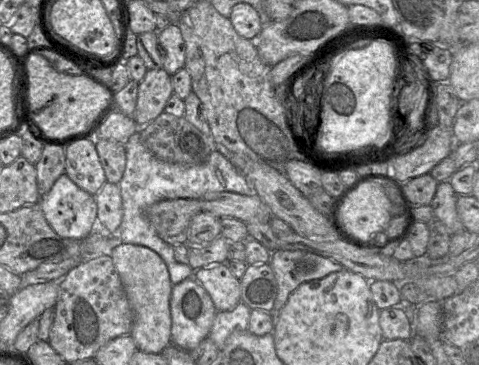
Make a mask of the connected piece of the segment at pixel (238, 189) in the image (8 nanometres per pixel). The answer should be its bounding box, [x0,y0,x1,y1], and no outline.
[115,129,255,285]

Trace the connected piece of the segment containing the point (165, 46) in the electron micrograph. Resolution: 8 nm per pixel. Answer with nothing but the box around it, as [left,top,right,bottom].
[158,22,185,75]

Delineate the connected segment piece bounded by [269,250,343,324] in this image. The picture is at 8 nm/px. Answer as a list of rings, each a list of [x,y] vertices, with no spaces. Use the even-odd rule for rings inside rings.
[[[276,250],[274,252],[271,252],[269,264],[270,264],[270,266],[273,270],[275,280],[276,280],[276,284],[277,284],[277,295],[276,295],[276,299],[275,299],[275,302],[274,302],[274,312],[273,312],[273,314],[274,314],[274,324],[275,324],[275,314],[278,313],[283,308],[283,306],[286,304],[290,294],[299,285],[301,285],[302,283],[305,283],[305,282],[312,281],[312,280],[320,280],[320,279],[324,278],[325,276],[327,276],[328,274],[332,273],[332,272],[337,272],[337,271],[340,271],[340,270],[343,269],[343,266],[340,263],[336,262],[335,260],[333,260],[333,259],[331,259],[327,256],[324,256],[322,254],[311,252],[311,251],[306,251],[306,250]]]

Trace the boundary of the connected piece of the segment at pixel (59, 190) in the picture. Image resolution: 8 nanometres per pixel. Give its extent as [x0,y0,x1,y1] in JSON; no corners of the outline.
[39,174,98,239]

